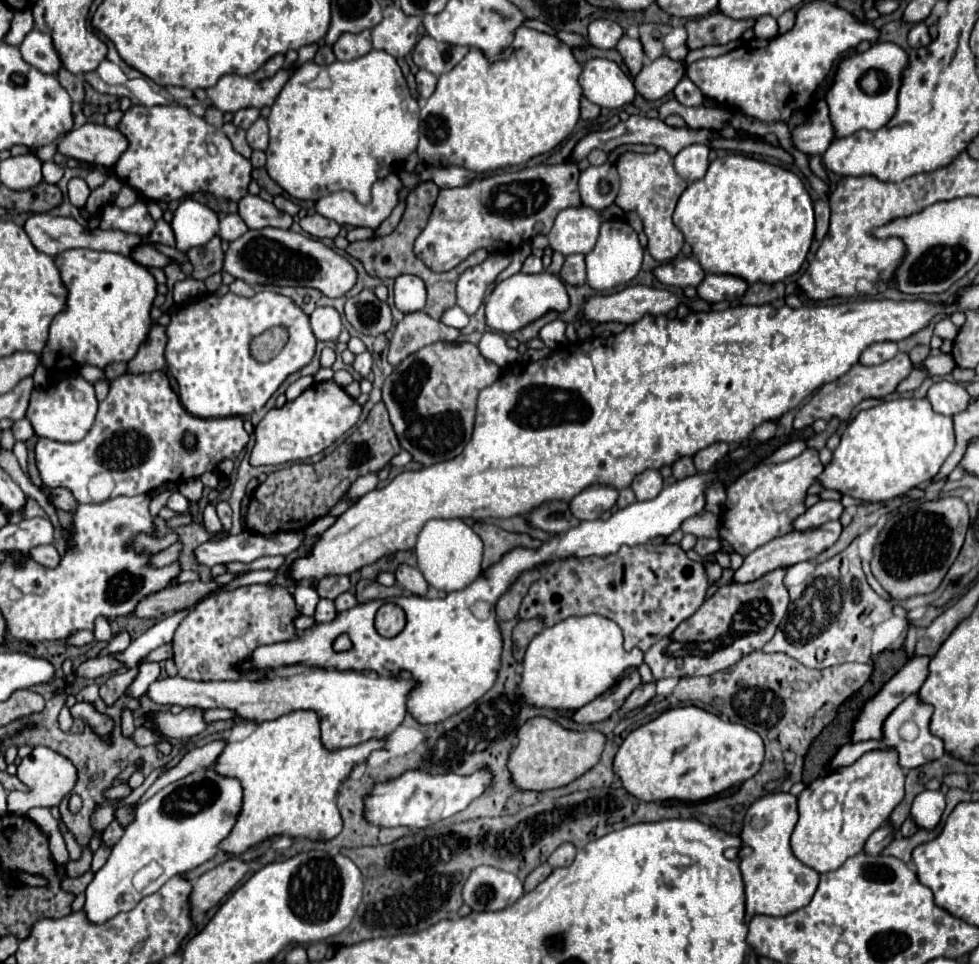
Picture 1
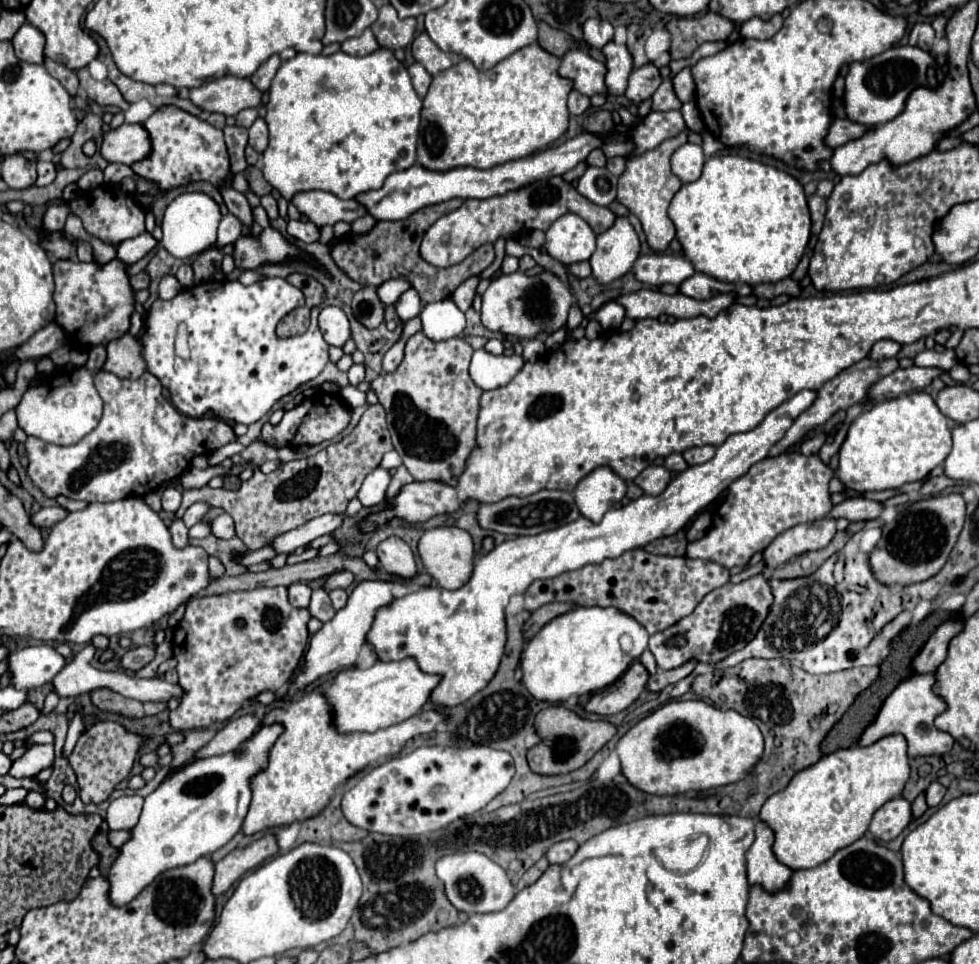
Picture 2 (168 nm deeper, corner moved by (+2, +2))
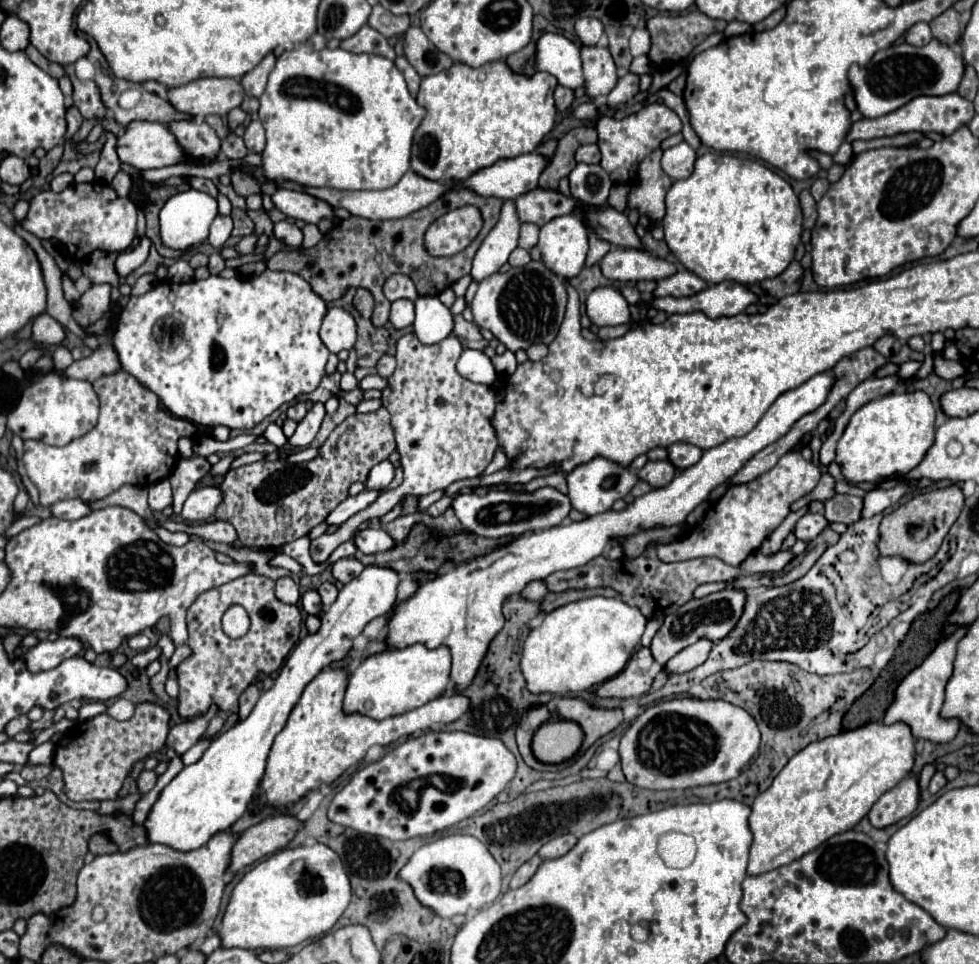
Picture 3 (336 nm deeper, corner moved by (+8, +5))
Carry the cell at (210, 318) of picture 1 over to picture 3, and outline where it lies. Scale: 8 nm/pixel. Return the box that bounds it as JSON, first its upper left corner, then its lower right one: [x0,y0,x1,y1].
[112,269,330,429]

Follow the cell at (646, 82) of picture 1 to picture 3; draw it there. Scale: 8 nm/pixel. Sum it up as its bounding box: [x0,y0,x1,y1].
[608,73,640,107]

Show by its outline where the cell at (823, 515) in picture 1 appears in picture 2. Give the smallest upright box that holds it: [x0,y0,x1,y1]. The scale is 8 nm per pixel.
[830,498,884,522]

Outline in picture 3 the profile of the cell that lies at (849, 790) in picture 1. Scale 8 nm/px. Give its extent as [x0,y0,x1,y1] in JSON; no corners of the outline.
[748,723,914,875]

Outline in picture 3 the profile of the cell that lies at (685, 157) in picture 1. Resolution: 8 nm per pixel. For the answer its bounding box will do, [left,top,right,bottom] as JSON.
[662,143,696,179]

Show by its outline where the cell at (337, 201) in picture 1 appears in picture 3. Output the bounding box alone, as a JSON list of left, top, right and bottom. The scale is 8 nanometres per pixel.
[272,189,334,223]

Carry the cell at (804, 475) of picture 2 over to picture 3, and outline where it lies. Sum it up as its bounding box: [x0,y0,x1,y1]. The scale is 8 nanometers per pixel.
[658,451,820,565]

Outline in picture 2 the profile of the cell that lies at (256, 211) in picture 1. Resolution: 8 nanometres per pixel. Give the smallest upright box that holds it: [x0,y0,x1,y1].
[220,186,252,226]

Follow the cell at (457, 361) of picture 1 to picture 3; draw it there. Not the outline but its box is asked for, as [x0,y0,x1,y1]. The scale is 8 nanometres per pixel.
[310,333,498,561]

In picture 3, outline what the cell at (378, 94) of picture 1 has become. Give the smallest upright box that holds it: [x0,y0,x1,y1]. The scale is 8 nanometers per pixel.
[258,49,424,189]

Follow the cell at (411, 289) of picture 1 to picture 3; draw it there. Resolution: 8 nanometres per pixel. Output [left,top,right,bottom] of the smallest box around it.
[390,299,414,329]

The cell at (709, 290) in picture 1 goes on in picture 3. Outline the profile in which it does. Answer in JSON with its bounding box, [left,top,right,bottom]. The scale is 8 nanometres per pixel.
[654,269,708,297]

